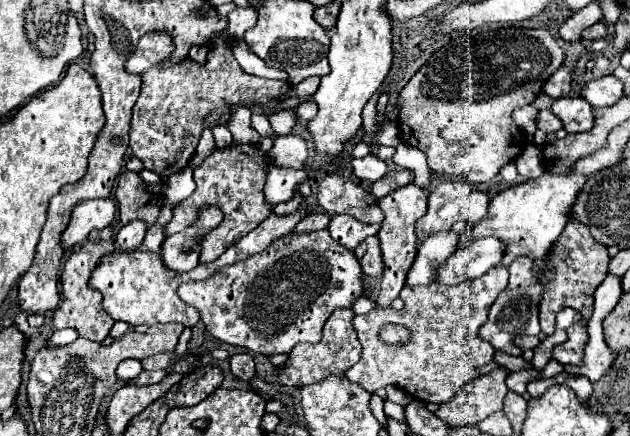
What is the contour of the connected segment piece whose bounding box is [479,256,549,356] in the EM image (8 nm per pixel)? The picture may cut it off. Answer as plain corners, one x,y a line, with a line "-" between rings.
517,256
509,264
509,286
505,288
505,292
501,292
501,296
491,306
487,322
479,330
479,338
487,340
489,344
493,344
501,352
507,352
511,356
521,356
521,348
517,348
513,344
513,340
517,336
523,336
523,334
539,334
541,332
541,328
539,328
539,302
541,302
541,296
545,292
541,278
547,272
549,272
547,258
531,260
529,256

